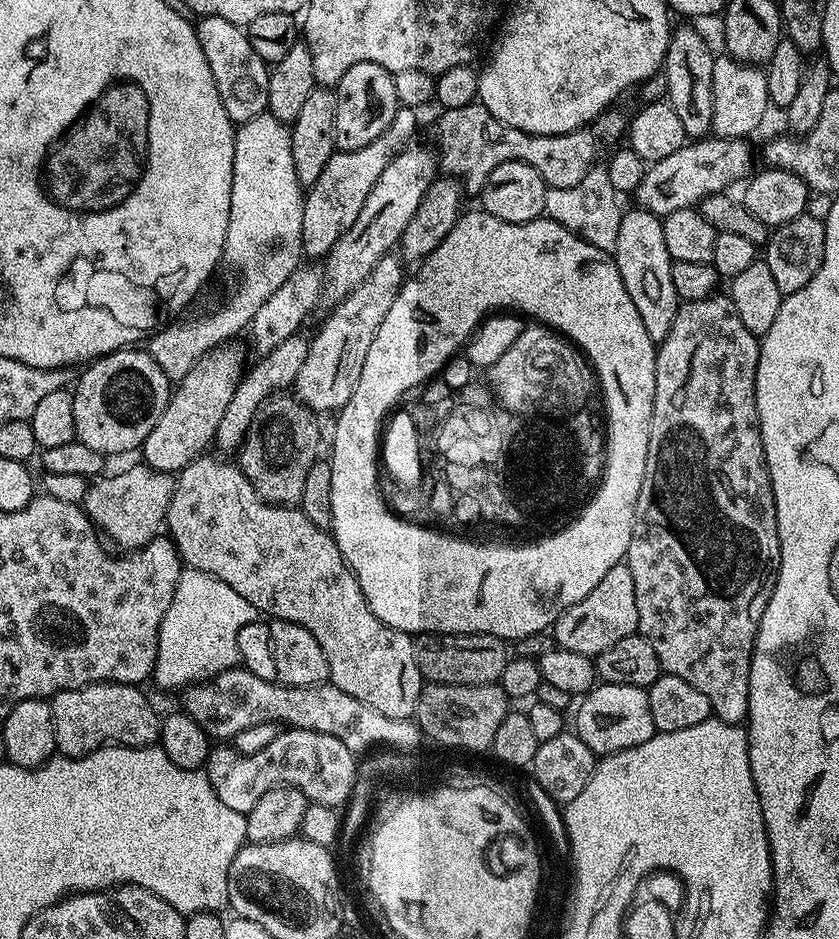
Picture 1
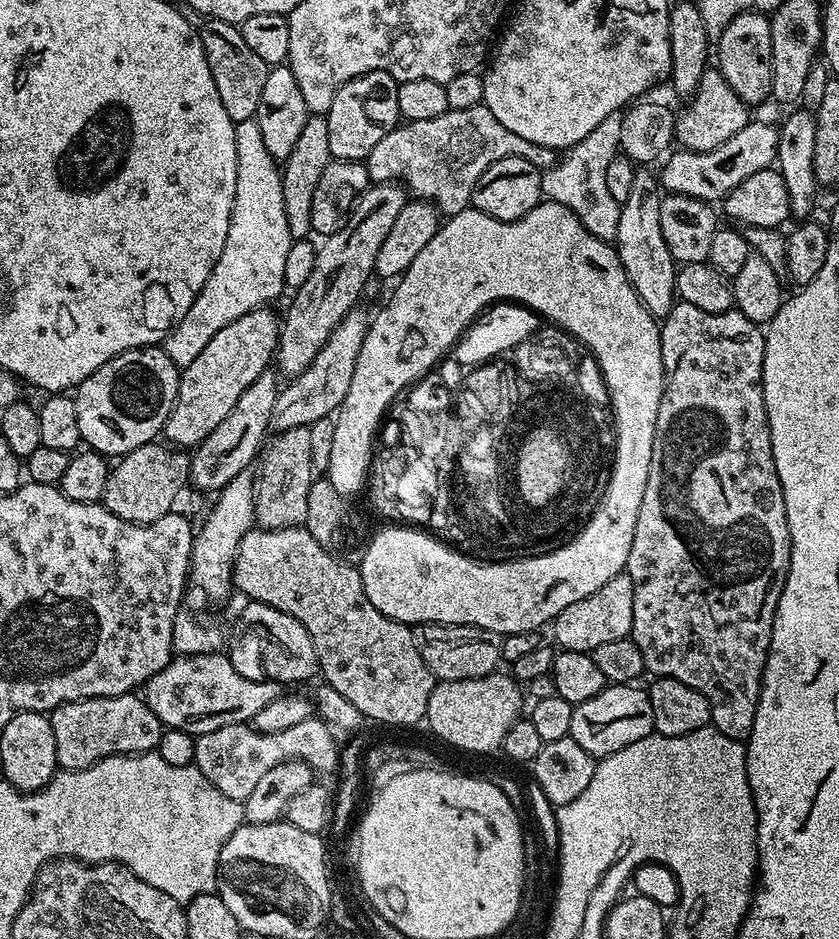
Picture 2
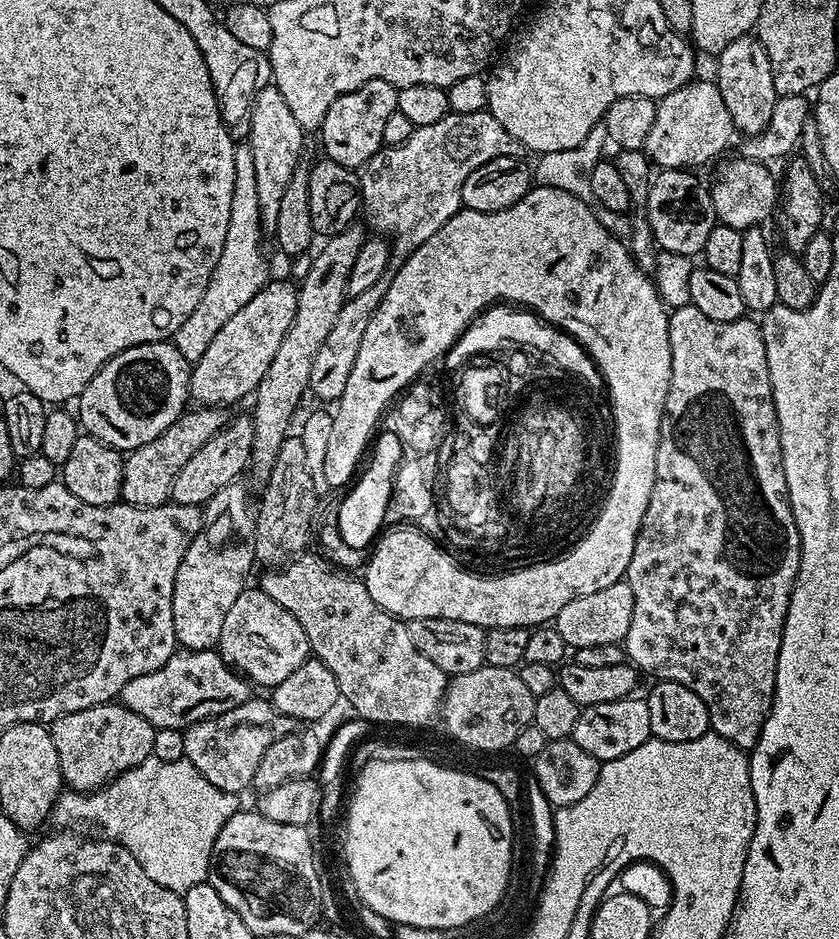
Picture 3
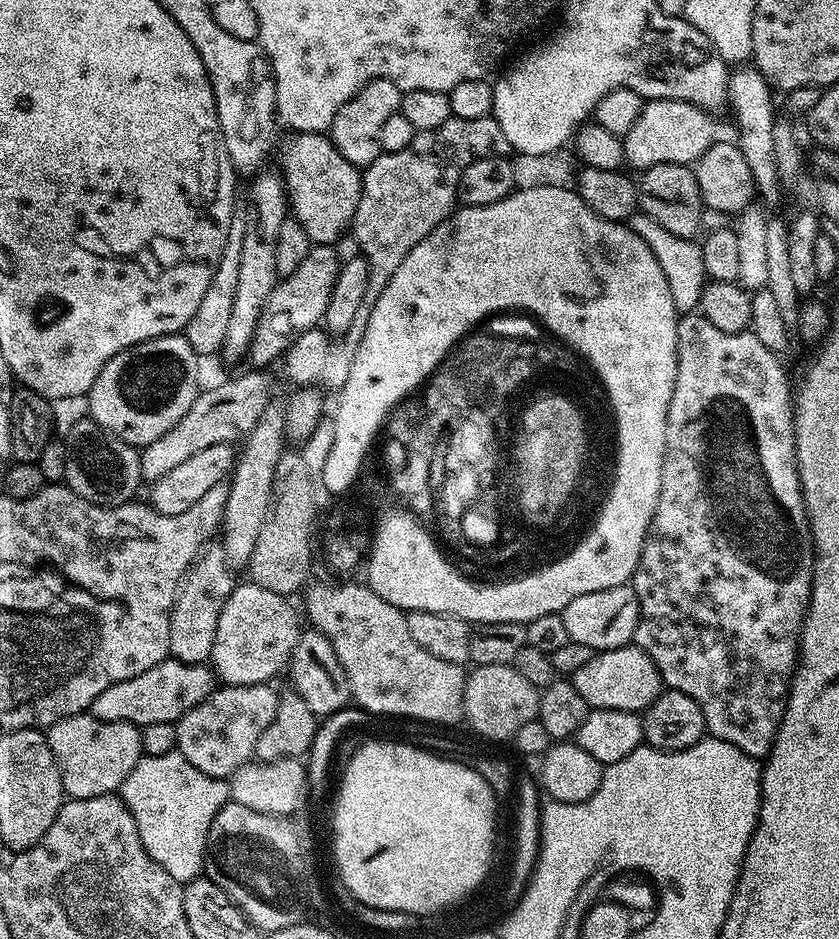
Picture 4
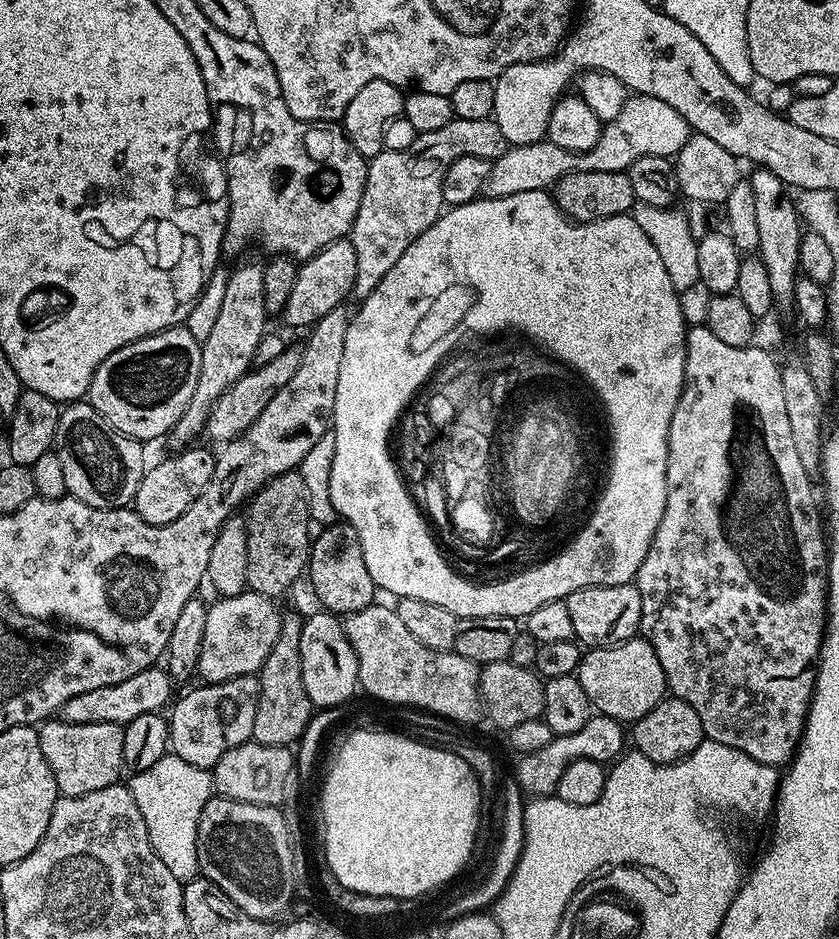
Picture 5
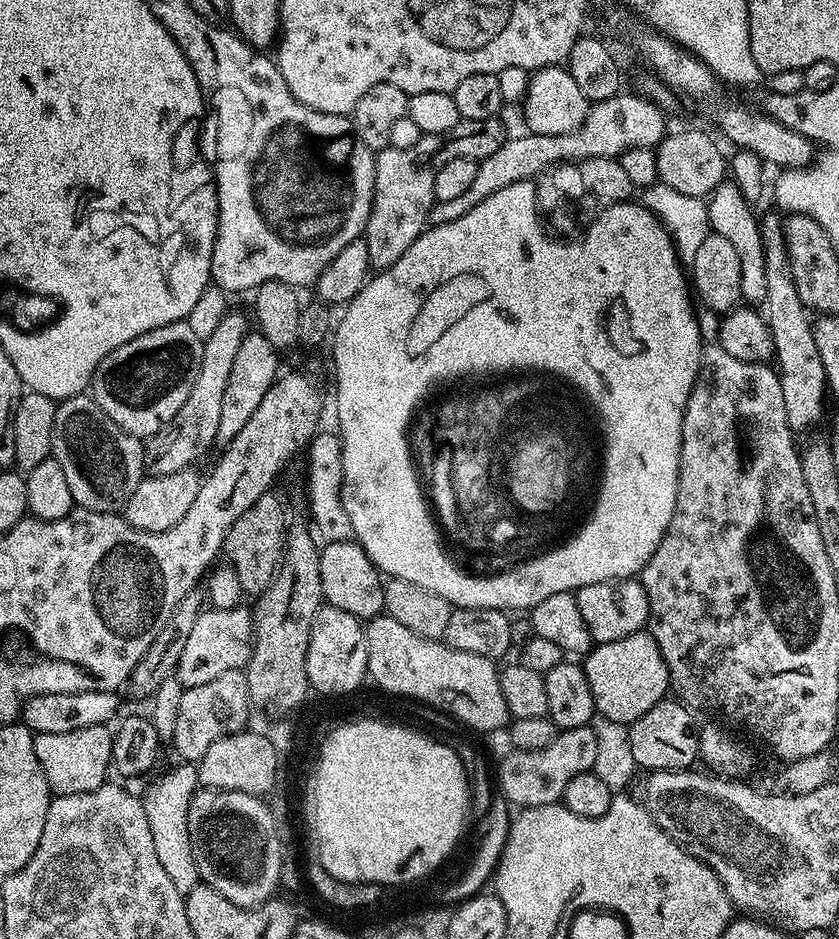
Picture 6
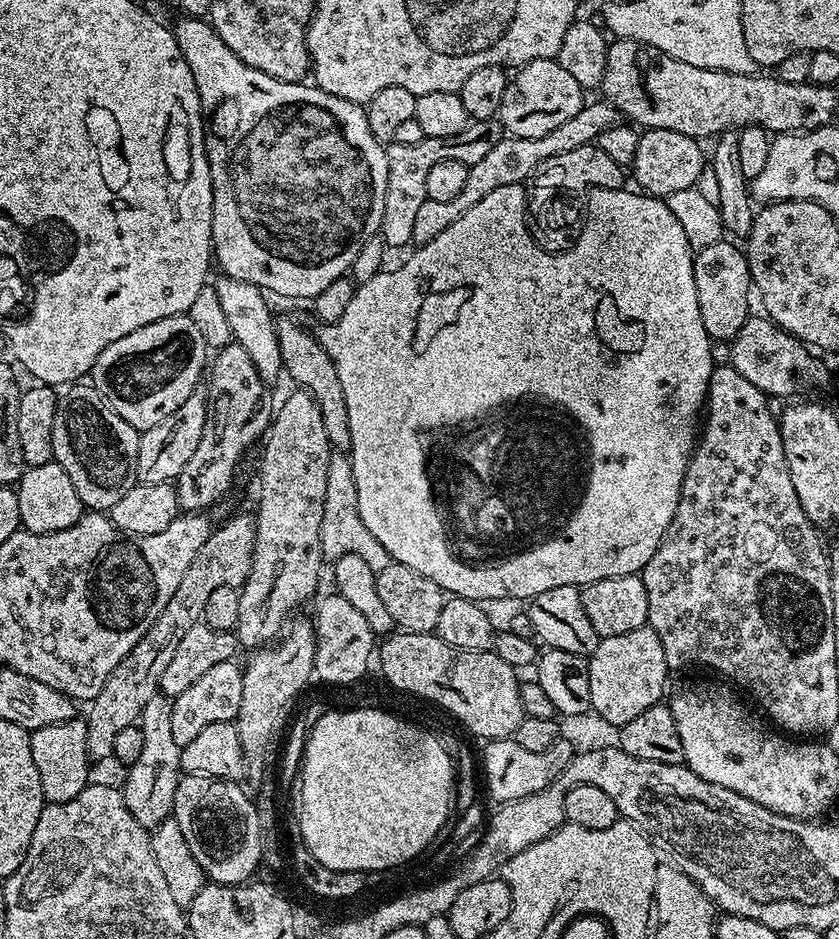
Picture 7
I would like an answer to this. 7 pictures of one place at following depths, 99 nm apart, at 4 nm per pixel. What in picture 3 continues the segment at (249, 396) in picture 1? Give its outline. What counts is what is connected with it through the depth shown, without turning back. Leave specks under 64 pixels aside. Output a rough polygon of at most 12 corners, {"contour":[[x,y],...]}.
{"contour":[[251,415],[229,419],[178,470],[171,499],[204,506],[249,467]]}

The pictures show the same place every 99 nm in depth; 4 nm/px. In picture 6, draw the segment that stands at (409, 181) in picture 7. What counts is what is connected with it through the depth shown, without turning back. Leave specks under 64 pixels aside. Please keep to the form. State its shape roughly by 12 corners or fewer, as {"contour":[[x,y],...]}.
{"contour":[[500,118],[375,153],[362,237],[373,269],[423,234],[434,174],[485,160],[509,139]]}

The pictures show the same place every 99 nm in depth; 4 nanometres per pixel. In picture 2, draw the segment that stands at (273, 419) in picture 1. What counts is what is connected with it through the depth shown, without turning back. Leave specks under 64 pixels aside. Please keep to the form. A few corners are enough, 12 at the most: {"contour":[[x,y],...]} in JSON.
{"contour":[[310,427],[258,453],[255,523],[301,527],[313,479]]}

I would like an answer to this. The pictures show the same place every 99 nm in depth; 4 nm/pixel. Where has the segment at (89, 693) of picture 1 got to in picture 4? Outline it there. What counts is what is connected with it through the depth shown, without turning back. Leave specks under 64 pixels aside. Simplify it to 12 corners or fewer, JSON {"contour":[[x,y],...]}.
{"contour":[[67,716],[46,729],[73,800],[119,793],[141,729]]}

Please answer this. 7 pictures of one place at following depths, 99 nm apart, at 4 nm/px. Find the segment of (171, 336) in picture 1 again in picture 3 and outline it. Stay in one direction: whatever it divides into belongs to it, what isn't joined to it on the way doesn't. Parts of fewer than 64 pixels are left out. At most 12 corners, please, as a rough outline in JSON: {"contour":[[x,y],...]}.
{"contour":[[234,154],[222,258],[174,334],[189,365],[270,279],[254,158]]}

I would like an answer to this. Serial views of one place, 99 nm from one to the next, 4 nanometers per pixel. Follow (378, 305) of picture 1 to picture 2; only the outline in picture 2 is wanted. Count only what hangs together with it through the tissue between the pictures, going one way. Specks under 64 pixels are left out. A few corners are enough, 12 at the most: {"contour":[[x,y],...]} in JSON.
{"contour":[[370,316],[338,322],[318,358],[277,391],[273,433],[332,416],[350,390]]}

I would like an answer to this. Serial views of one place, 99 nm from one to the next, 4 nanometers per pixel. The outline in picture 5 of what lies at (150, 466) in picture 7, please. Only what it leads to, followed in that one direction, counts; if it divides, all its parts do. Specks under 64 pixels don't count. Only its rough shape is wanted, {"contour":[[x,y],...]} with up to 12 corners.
{"contour":[[264,264],[228,272],[201,343],[198,386],[170,440],[183,445],[253,367],[270,320]]}

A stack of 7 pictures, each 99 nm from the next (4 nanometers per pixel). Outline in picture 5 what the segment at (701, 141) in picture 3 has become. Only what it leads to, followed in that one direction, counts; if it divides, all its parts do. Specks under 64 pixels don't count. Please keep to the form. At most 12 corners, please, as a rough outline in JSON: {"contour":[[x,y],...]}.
{"contour":[[629,95],[597,145],[548,139],[492,160],[489,200],[543,192],[571,172],[627,172],[675,157],[689,117],[660,96]]}

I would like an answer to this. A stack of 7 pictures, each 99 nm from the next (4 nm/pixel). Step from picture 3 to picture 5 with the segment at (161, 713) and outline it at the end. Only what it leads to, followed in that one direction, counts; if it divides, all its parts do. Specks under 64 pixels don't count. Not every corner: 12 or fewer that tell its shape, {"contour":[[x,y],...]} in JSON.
{"contour":[[153,666],[70,698],[59,719],[123,726],[173,699]]}

